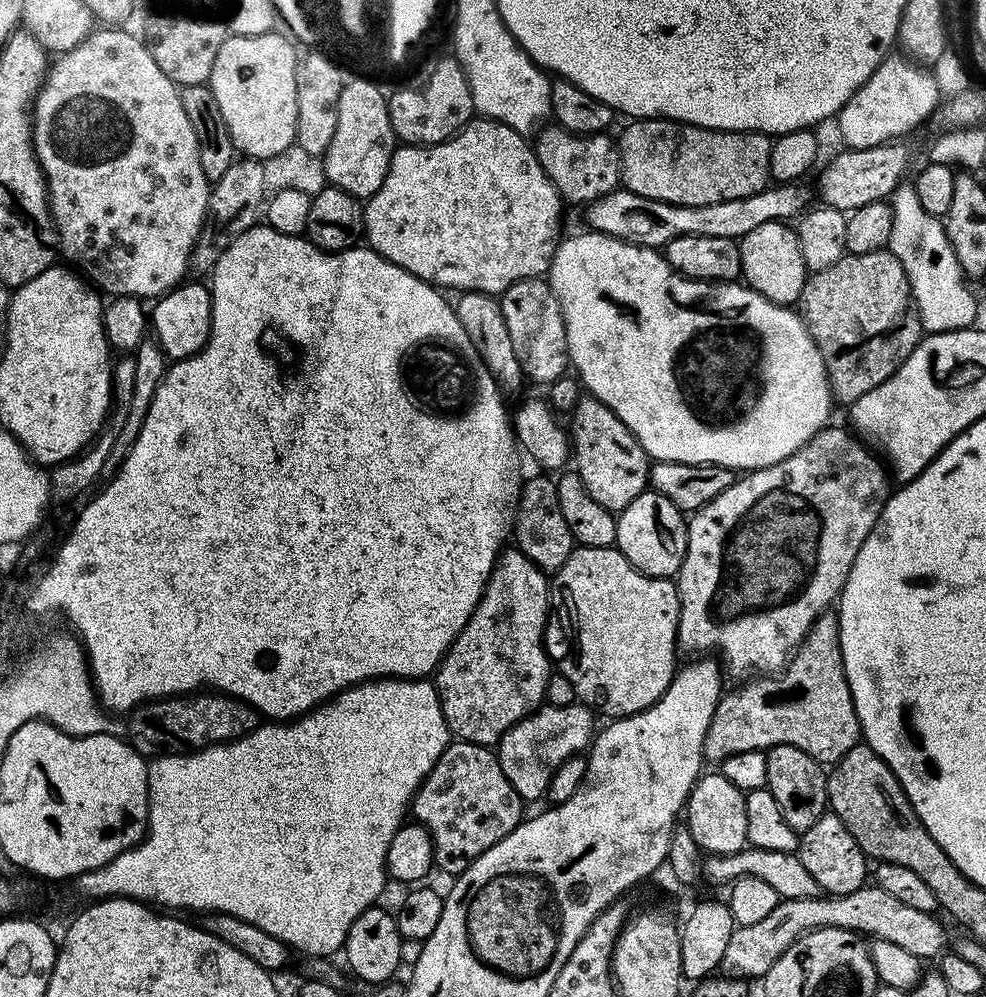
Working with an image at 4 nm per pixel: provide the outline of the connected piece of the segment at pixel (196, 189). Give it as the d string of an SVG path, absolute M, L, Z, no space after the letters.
M104 26L101 29L101 32L100 29L92 31L78 46L74 46L69 52L59 53L51 61L48 75L32 105L32 146L36 149L36 160L48 185L48 202L52 205L52 221L60 236L59 251L63 259L65 256L69 265L79 269L101 293L109 297L159 298L177 287L187 277L184 275L189 275L191 252L207 213L210 181L206 174L202 174L202 162L198 162L198 138L194 138L194 126L190 126L190 117L182 106L178 85L166 78L166 74L162 74L158 62L150 58L150 50L137 33L135 36L132 32L123 32L125 29L120 26Z

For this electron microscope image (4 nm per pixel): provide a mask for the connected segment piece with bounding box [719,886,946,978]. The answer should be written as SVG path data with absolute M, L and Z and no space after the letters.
M865 886L845 896L821 894L814 898L781 900L770 915L762 918L762 922L754 922L754 926L738 926L732 931L719 971L728 978L763 978L798 937L814 928L845 928L859 932L865 938L894 942L894 946L902 946L902 950L921 958L936 958L946 948L944 928L936 918L933 913L913 910L875 886Z

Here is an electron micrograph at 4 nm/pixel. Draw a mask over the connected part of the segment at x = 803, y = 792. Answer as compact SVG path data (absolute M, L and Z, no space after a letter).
M774 746L764 752L766 758L766 786L770 794L774 794L782 818L786 818L790 830L805 832L822 818L828 808L828 777L825 765L810 758L806 750L798 750L798 746Z

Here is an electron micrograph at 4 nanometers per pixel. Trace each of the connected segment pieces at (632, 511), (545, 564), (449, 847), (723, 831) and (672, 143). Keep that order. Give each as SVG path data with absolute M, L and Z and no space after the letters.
M645 490L617 515L615 547L643 576L675 577L686 558L687 545L685 513L676 508L670 498L662 498L662 494Z
M548 474L540 475L544 476L532 476L529 480L527 477L520 485L514 521L514 544L522 554L526 554L526 558L530 558L530 562L534 562L534 566L538 566L546 574L554 574L560 569L562 562L570 558L577 543L558 506L558 486L555 479Z
M465 740L449 743L438 762L426 774L420 783L420 789L412 795L410 816L415 823L421 824L432 835L434 846L434 864L448 875L455 878L468 869L473 860L477 860L490 846L502 842L506 834L510 834L525 819L525 801L520 799L518 790L510 786L506 774L502 774L502 766L498 762L495 751L483 744L471 744Z
M719 770L705 771L690 790L686 823L701 853L725 856L749 847L746 838L746 794Z
M636 118L627 125L625 133L622 134L618 143L620 149L620 182L627 191L638 194L642 198L650 198L678 206L711 206L714 202L730 202L734 198L750 198L769 187L772 142L773 137L769 136L767 132L720 132L717 128L703 128L697 124L682 124L675 120Z

